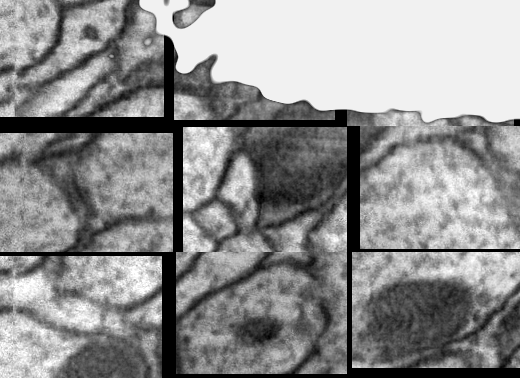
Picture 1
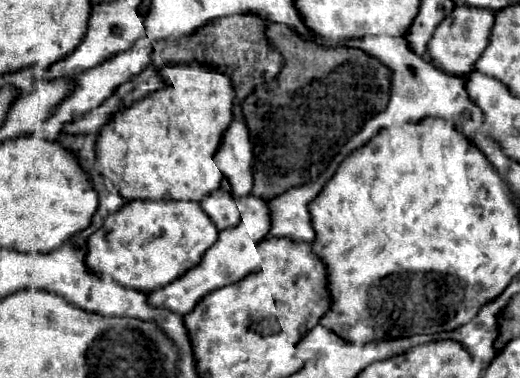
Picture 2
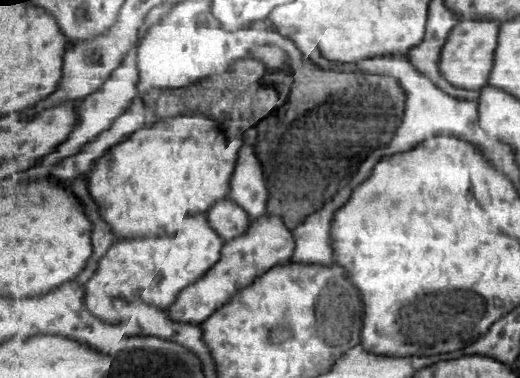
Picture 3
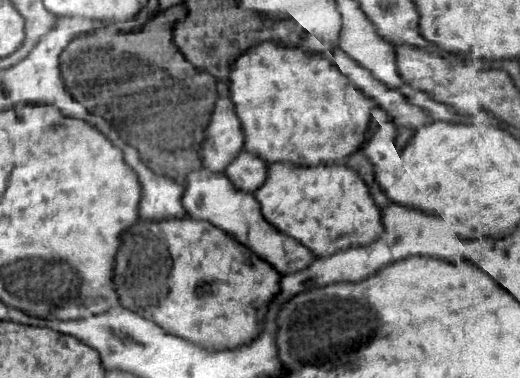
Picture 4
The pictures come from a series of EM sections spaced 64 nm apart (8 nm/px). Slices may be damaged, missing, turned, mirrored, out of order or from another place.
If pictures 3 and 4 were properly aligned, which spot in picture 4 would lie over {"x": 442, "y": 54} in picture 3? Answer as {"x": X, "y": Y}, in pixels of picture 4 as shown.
{"x": 29, "y": 24}

